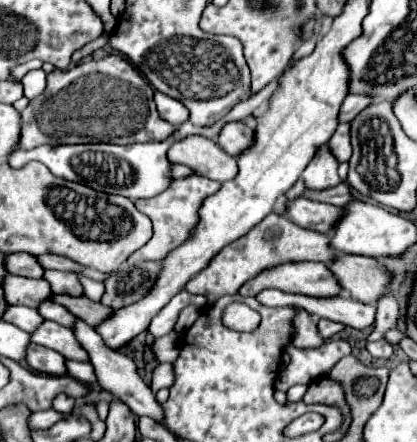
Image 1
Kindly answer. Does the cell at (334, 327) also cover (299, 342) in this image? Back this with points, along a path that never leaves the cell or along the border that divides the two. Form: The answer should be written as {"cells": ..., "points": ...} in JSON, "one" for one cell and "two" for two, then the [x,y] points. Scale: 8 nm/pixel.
{"cells":"two","points":[[316,321],[319,335],[325,341]]}

